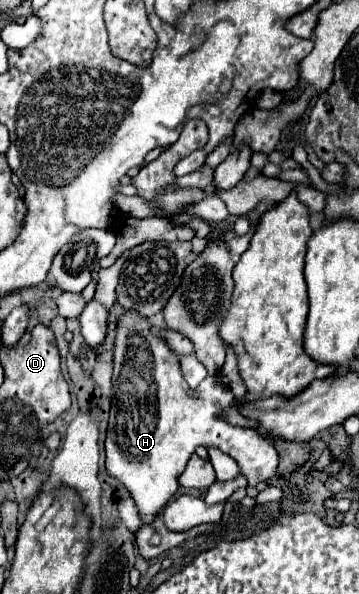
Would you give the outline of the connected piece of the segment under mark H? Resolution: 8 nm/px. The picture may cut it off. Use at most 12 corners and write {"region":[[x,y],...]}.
{"region":[[126,312],[116,330],[106,472],[154,522],[196,446],[248,486],[276,448],[230,426],[217,376],[178,356]]}

